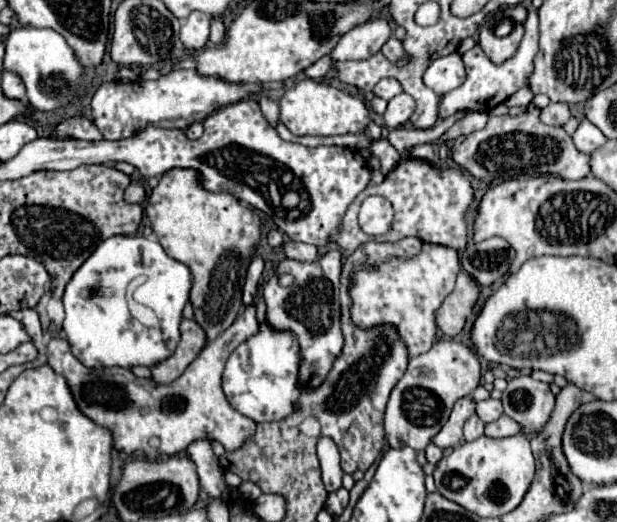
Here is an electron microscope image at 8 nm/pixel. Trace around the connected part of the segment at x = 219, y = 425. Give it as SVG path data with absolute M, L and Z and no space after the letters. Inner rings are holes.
M251 304L219 338L209 340L199 356L187 366L187 370L169 384L135 378L123 368L87 368L71 354L69 342L63 338L53 338L47 344L47 364L67 380L81 414L113 434L113 448L119 452L133 454L141 450L149 458L157 458L161 454L171 456L183 452L191 442L201 438L217 440L225 446L225 450L231 452L237 450L249 436L253 436L257 424L251 418L239 414L227 402L221 390L221 372L229 354L241 342L257 334L257 330L259 324L255 316L255 304ZM117 376L123 376L125 382L119 384ZM151 438L157 438L155 446L149 444Z

